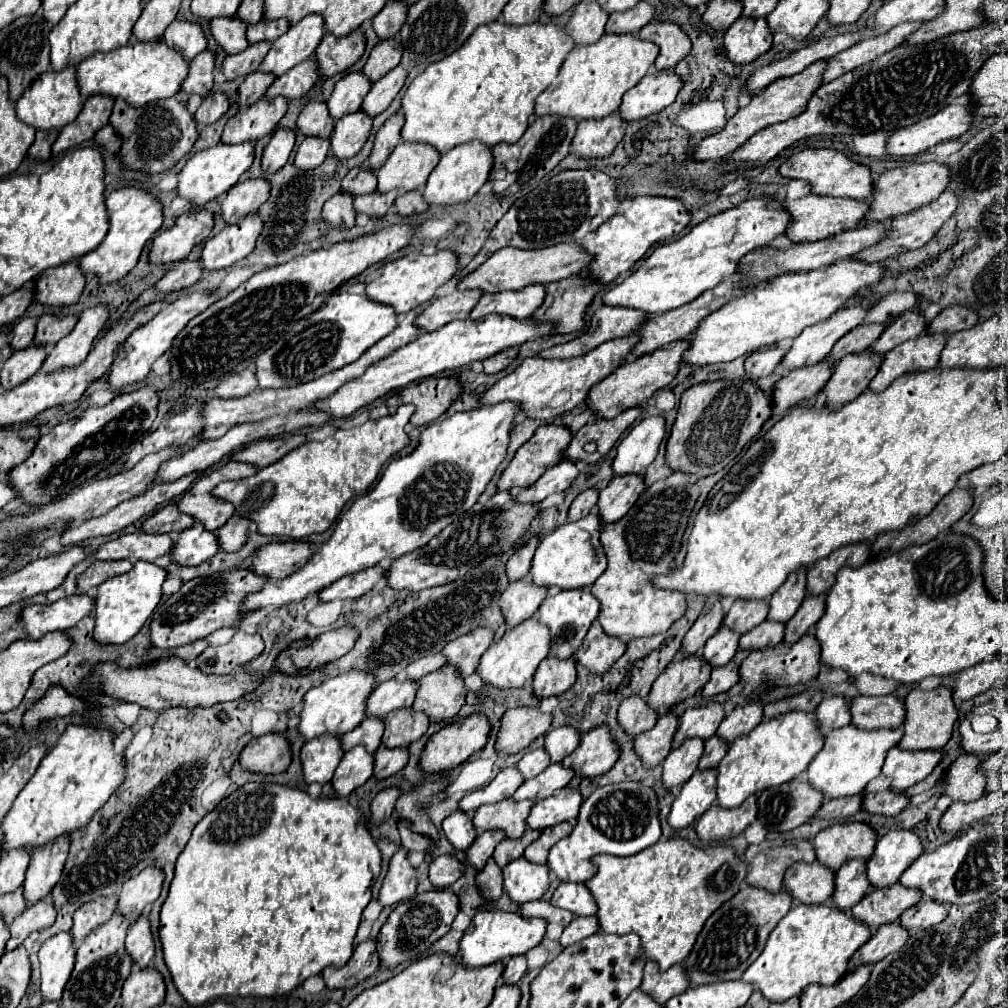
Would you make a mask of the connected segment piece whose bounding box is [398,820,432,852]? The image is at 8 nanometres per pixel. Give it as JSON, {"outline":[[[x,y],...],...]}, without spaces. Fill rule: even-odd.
{"outline":[[[398,820],[398,830],[400,830],[402,846],[406,846],[412,852],[426,852],[428,846],[432,844],[430,838],[412,838],[412,832],[410,832],[406,820]]]}

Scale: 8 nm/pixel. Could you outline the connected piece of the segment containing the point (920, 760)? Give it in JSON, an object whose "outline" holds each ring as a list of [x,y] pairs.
{"outline":[[[894,746],[888,750],[882,772],[892,778],[892,790],[904,792],[910,786],[924,780],[928,774],[932,774],[932,770],[940,764],[944,754],[944,750],[912,752]]]}

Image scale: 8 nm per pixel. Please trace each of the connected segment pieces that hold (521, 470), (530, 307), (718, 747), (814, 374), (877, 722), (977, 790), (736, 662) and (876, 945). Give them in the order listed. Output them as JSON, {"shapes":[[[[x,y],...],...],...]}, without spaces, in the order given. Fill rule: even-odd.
{"shapes":[[[[544,424],[540,426],[534,436],[522,444],[508,468],[502,472],[498,480],[498,490],[512,490],[512,488],[526,488],[534,484],[540,474],[552,464],[558,464],[564,450],[568,448],[572,434],[564,426]]],[[[528,286],[516,292],[500,292],[500,294],[484,294],[480,302],[472,308],[470,320],[480,320],[488,314],[500,314],[524,320],[528,318],[544,300],[544,286]]],[[[714,734],[714,736],[708,738],[708,742],[706,742],[706,750],[704,750],[704,756],[700,758],[698,768],[700,768],[700,770],[706,770],[706,768],[718,766],[720,760],[724,758],[726,750],[728,750],[728,742],[724,742],[722,738],[718,738],[718,736]]],[[[824,358],[818,364],[790,370],[774,386],[772,414],[786,414],[790,406],[804,402],[808,396],[816,396],[832,376],[832,366]]],[[[858,696],[852,700],[852,718],[862,730],[894,730],[906,718],[904,700],[896,696]]],[[[976,754],[958,756],[942,778],[944,794],[952,796],[954,802],[978,800],[984,794],[984,786],[988,782],[988,776],[980,774],[982,760],[984,758],[976,758]]],[[[740,650],[726,666],[720,666],[720,668],[712,668],[712,674],[710,674],[710,680],[706,682],[706,686],[702,688],[702,696],[704,698],[712,698],[720,692],[726,692],[730,690],[740,678],[740,664],[742,660],[748,656],[748,650]]],[[[892,922],[892,924],[884,924],[878,928],[878,932],[856,950],[856,954],[850,960],[850,968],[854,970],[856,966],[862,964],[876,964],[882,958],[886,958],[890,952],[896,952],[904,946],[904,942],[908,940],[908,930],[904,930],[904,926],[900,926],[900,922]]]]}

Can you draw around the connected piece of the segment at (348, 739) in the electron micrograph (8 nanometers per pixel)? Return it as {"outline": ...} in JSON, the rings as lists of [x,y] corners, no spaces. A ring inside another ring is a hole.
{"outline":[[[366,716],[360,726],[356,726],[354,730],[350,730],[348,734],[342,736],[344,752],[358,746],[358,744],[362,744],[366,750],[370,750],[370,754],[374,754],[376,748],[380,746],[382,734],[384,734],[384,720]]]}

